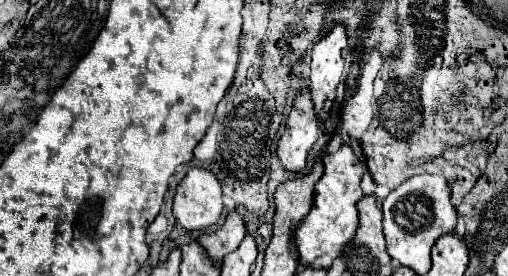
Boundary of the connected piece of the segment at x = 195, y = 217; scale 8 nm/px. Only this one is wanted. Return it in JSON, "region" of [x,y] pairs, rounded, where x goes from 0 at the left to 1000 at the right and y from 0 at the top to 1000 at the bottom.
{"region":[[[376,609],[348,674],[341,775],[364,833],[404,833],[435,783],[435,710],[435,667],[411,616]]]}

